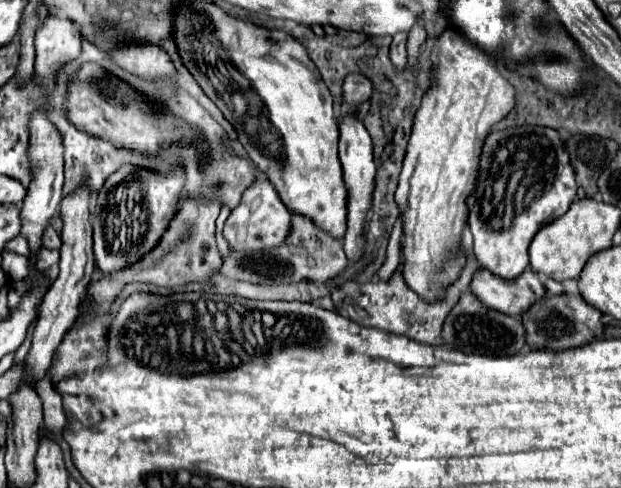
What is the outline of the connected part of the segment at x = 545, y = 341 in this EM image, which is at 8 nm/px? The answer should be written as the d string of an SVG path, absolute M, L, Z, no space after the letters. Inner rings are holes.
M562 293L562 295L548 295L536 303L532 303L522 313L522 323L526 329L526 343L536 351L566 351L578 349L592 341L604 339L604 323L602 313L586 303L582 295Z

